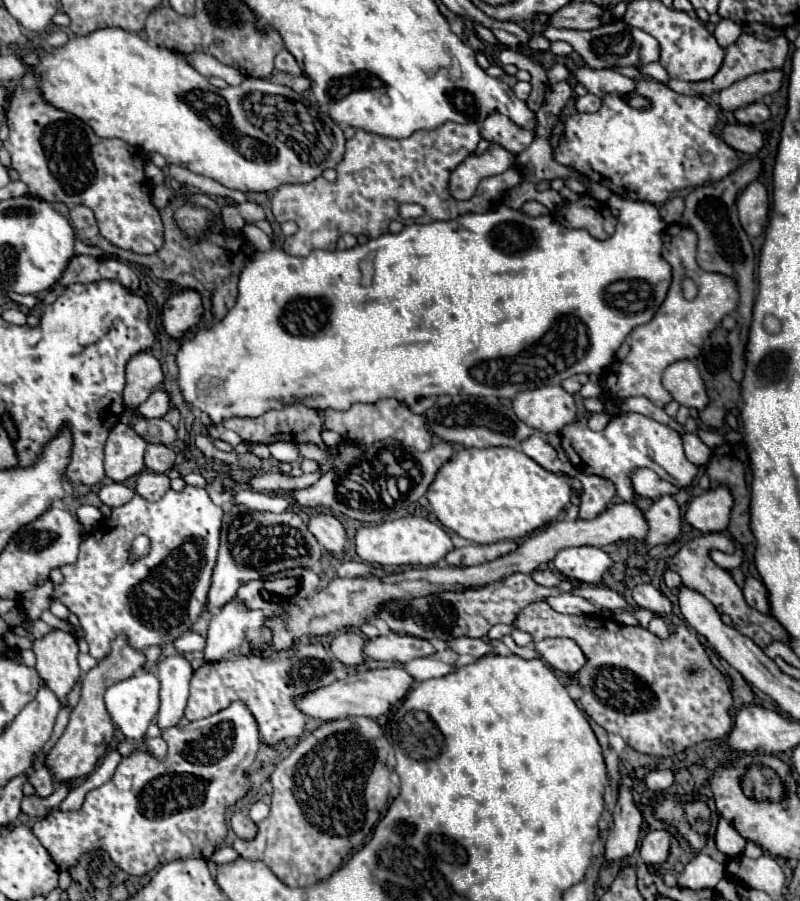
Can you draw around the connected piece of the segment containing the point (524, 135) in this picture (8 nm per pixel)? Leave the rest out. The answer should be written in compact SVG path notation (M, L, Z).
M491 112L483 120L483 124L481 124L481 136L487 142L501 144L503 148L507 148L513 154L523 152L533 142L533 138L535 138L533 132L515 126L507 116L503 116L499 112Z

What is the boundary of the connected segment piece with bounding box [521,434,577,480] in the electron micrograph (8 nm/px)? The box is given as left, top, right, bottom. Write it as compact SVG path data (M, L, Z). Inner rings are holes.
M539 434L531 436L529 440L525 440L525 442L521 444L521 450L523 450L529 458L533 458L541 468L545 468L545 470L549 470L549 472L553 472L553 474L565 474L565 476L571 478L571 480L577 476L577 470L575 470L573 466L565 466L563 462L559 462L557 452L555 452L555 450L547 444L547 440L541 438Z

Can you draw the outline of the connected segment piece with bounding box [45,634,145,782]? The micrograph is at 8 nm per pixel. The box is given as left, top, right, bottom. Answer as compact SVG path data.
M119 634L115 638L115 642L111 642L111 652L83 676L79 704L71 710L69 724L67 724L63 736L51 748L51 752L47 754L47 760L45 760L45 764L53 770L53 774L59 782L89 776L97 768L97 762L99 762L99 758L105 756L107 746L113 740L113 732L115 732L113 720L103 702L103 694L109 686L131 678L137 670L143 668L143 664L145 664L145 654L141 650L135 650L133 646L129 646L125 634Z

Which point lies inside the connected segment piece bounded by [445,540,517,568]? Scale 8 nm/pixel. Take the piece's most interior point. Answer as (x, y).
(472, 555)

